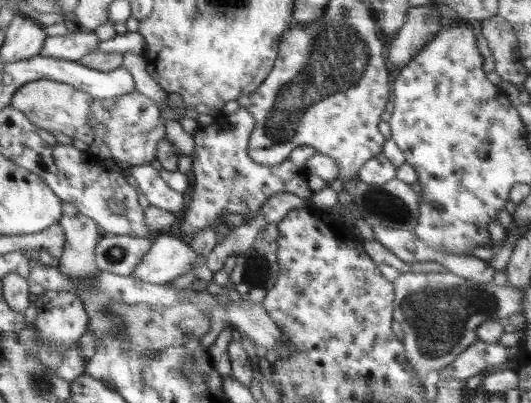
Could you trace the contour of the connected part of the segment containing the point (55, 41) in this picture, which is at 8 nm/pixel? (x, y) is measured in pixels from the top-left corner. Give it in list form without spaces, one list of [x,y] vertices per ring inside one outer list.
[[[74,26],[74,31],[69,31],[67,35],[47,36],[38,54],[79,62],[81,57],[95,52],[97,45],[99,36],[94,30],[87,31]]]

